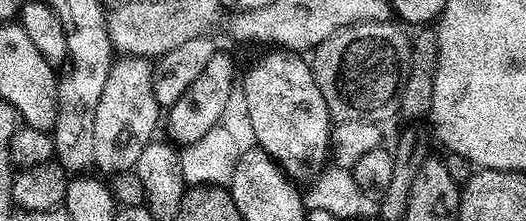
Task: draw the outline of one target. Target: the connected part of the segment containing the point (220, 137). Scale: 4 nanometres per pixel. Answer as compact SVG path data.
M234 85L226 101L221 123L210 128L200 140L179 153L180 175L189 187L229 187L240 154L255 147L255 134L248 113L247 96L241 85Z

